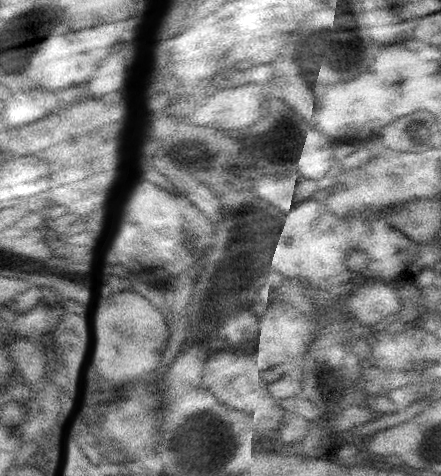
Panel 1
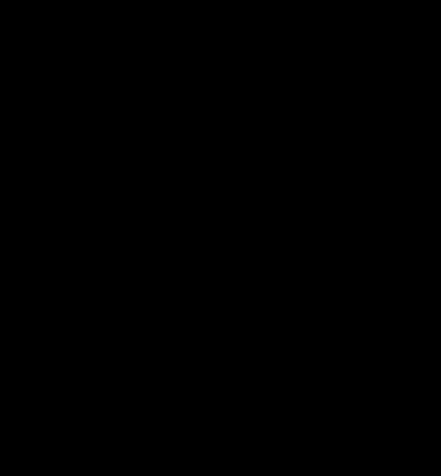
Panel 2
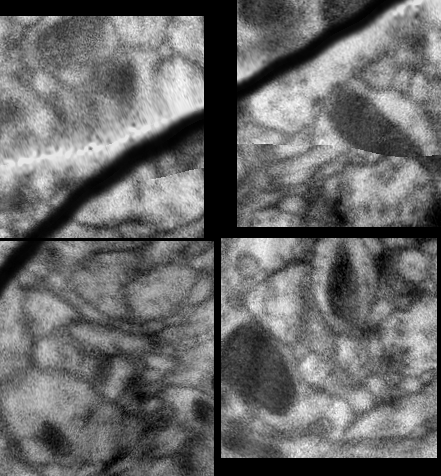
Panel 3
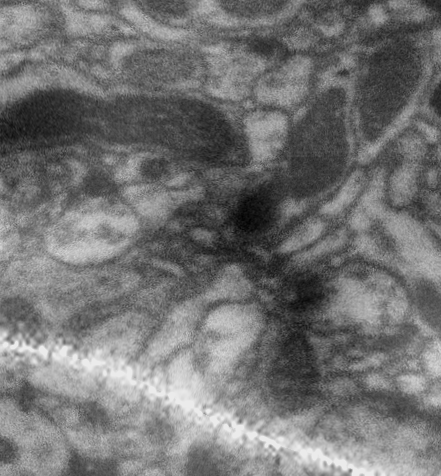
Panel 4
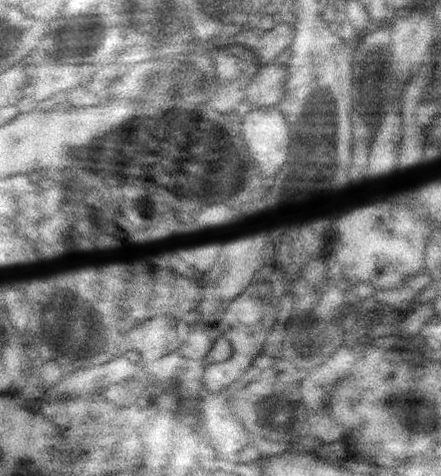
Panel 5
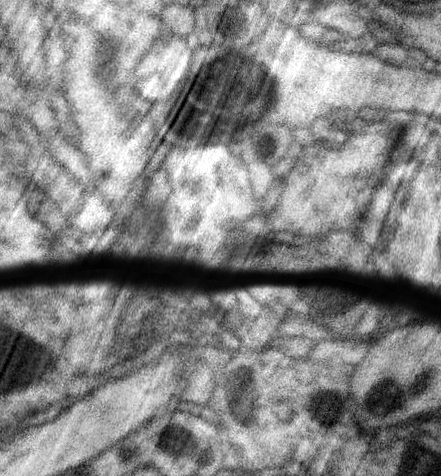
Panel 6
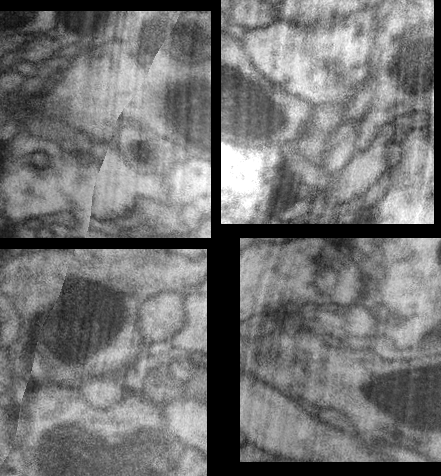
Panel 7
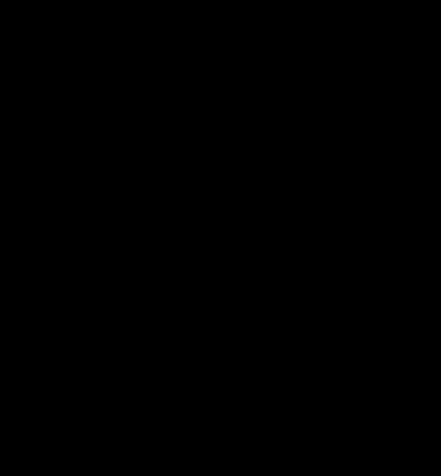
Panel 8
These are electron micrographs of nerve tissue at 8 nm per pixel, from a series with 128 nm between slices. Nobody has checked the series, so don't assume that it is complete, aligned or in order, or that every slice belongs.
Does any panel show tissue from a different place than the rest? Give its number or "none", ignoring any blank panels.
none

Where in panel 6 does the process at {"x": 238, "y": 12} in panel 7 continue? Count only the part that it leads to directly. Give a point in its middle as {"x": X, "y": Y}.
{"x": 180, "y": 21}

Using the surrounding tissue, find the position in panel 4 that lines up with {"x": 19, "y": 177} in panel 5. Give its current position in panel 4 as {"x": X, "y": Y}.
{"x": 26, "y": 138}

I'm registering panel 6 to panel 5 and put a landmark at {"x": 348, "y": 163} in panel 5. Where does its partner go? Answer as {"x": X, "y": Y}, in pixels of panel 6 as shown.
{"x": 69, "y": 93}

